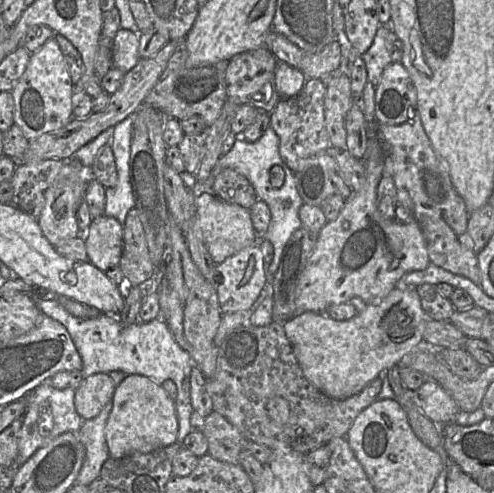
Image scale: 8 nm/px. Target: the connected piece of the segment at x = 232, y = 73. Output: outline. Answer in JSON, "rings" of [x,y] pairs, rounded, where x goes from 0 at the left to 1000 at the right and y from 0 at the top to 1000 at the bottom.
{"rings":[[[540,95],[476,112],[466,120],[457,142],[460,199],[480,213],[506,211],[526,225],[549,229],[569,199],[557,170],[561,130],[561,118]]]}

